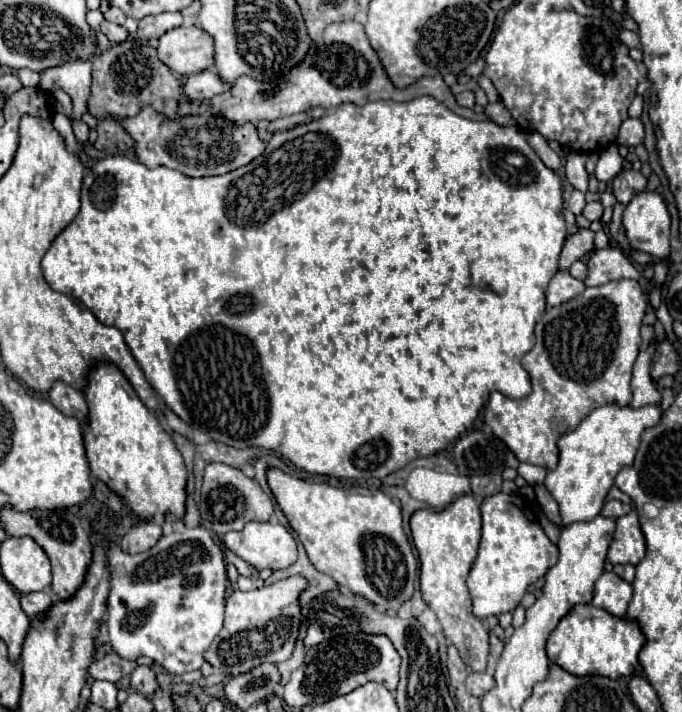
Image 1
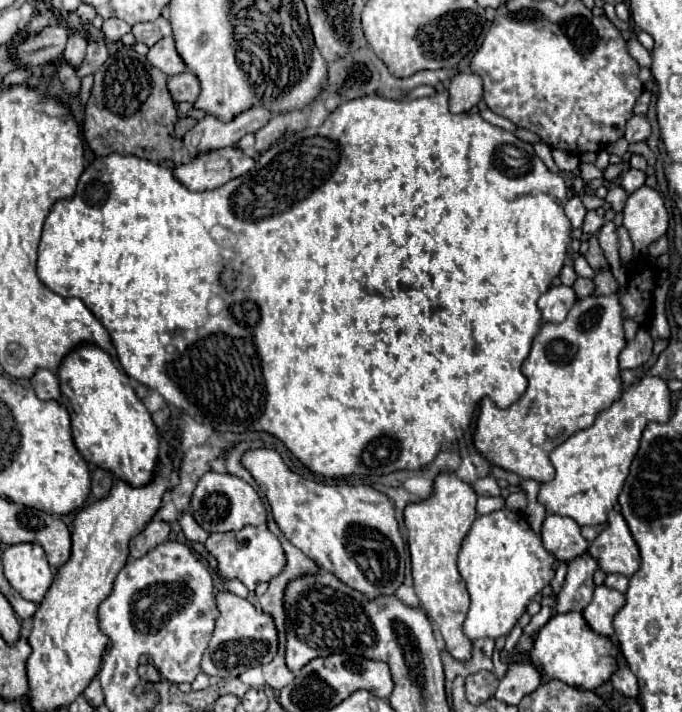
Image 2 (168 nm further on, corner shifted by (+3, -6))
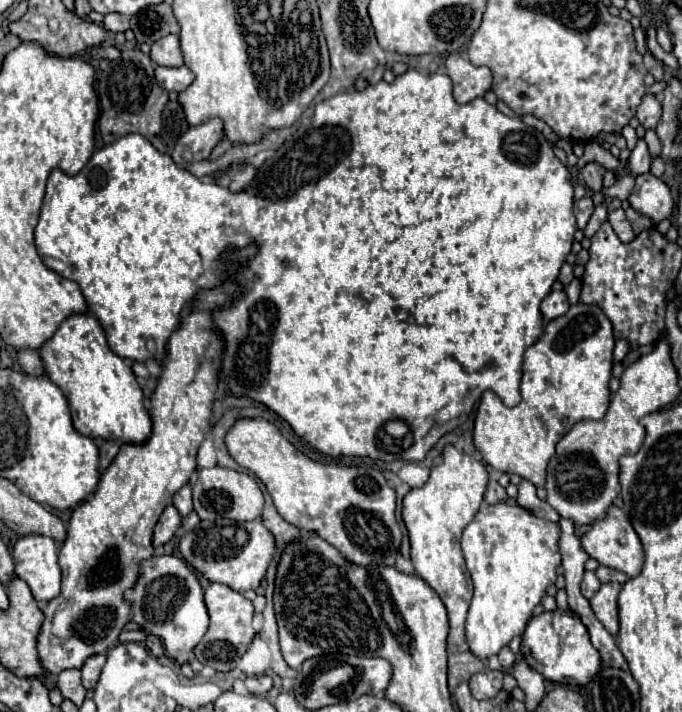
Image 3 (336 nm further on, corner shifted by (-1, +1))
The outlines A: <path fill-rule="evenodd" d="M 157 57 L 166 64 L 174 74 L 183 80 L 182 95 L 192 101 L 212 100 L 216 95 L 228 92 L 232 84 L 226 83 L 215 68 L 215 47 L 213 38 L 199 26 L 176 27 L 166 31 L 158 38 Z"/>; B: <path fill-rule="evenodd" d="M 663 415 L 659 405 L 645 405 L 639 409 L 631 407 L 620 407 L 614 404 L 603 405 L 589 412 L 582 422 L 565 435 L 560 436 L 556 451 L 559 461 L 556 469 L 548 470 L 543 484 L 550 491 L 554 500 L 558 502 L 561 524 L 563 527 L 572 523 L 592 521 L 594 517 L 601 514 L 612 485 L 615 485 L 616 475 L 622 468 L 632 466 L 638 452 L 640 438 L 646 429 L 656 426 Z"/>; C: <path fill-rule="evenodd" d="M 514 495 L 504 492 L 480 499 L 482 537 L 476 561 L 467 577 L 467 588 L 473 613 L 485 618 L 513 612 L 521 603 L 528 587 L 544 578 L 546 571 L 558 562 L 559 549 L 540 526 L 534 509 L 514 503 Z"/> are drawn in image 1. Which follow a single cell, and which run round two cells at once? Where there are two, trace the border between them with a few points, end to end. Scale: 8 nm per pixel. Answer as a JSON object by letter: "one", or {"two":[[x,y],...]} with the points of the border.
{"A":{"two":[[214,67],[210,66],[182,79]]},"B":"one","C":"one"}

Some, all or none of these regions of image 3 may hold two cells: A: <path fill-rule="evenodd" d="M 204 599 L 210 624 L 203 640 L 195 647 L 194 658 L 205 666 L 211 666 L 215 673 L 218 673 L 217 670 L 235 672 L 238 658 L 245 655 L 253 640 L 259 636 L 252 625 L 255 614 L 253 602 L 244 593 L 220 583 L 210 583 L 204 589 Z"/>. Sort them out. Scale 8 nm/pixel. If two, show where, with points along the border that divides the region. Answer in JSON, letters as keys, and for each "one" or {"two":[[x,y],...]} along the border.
{"A":"one"}

